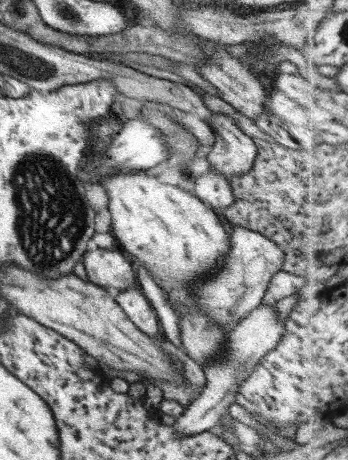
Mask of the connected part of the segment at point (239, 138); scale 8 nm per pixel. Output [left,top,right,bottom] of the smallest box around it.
[206,113,257,180]

